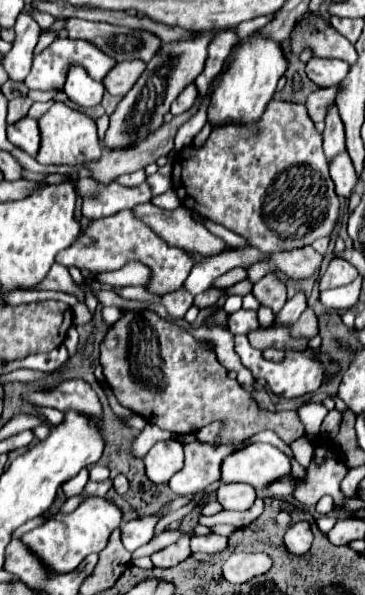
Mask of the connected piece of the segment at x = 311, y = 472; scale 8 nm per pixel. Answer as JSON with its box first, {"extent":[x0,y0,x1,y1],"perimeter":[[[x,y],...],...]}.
{"extent":[294,446,348,508],"perimeter":[[[328,446],[326,462],[322,466],[316,466],[314,462],[310,464],[310,468],[306,470],[306,480],[296,484],[294,498],[302,506],[312,508],[324,494],[330,494],[334,498],[334,502],[338,504],[340,500],[344,500],[344,496],[340,492],[340,482],[342,482],[346,470],[348,470],[346,464],[336,462],[336,452],[332,446]]]}

